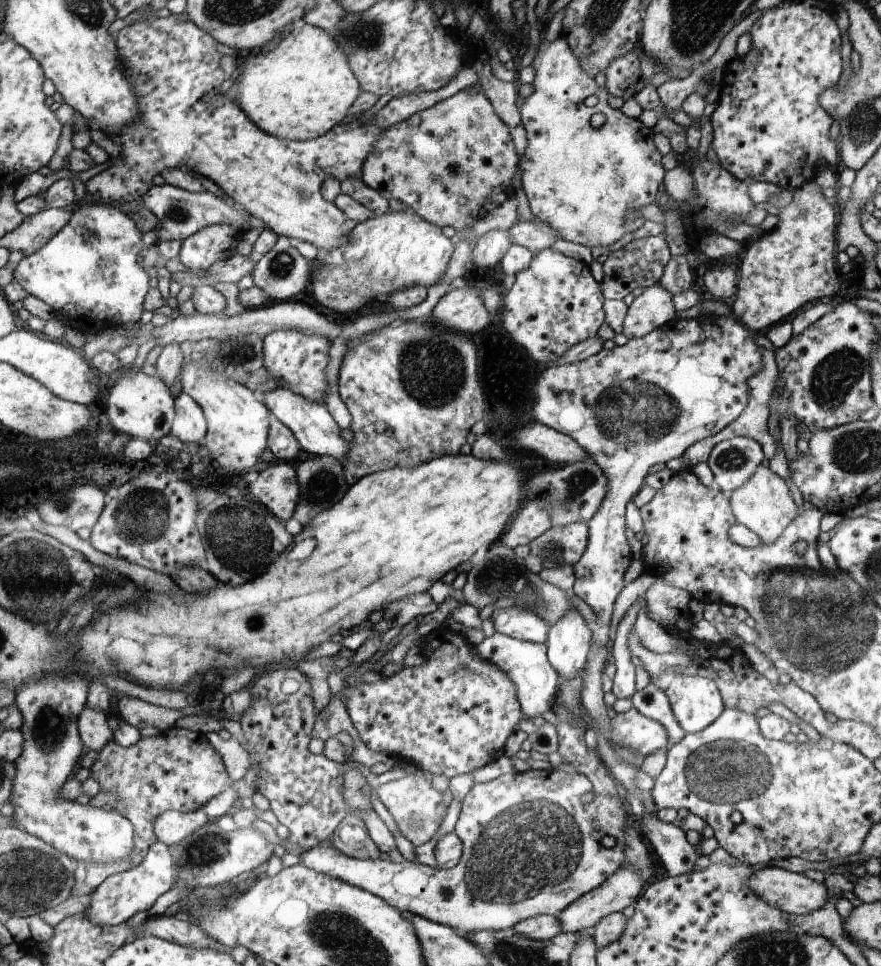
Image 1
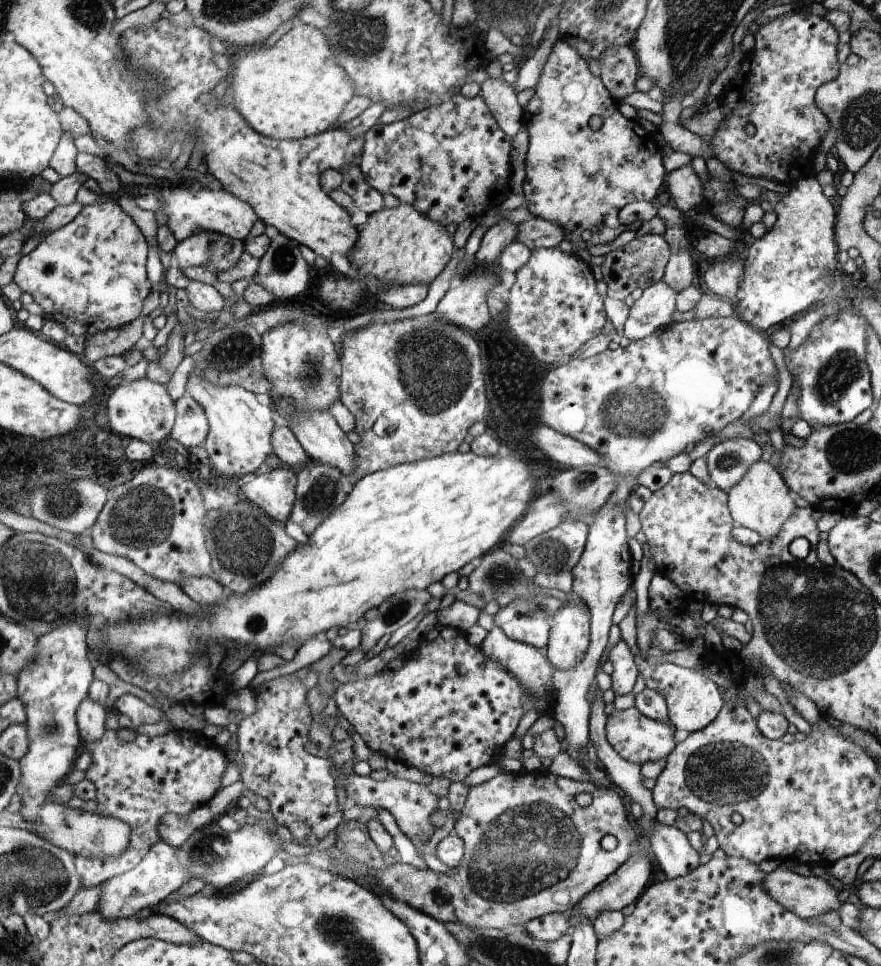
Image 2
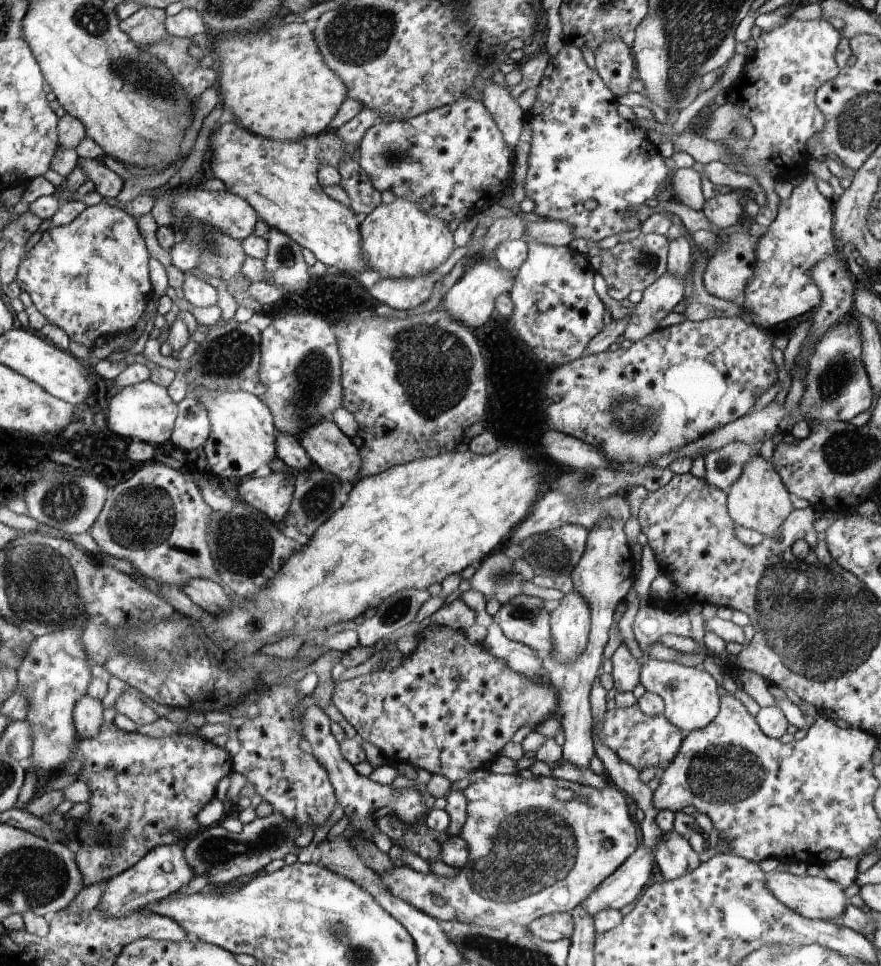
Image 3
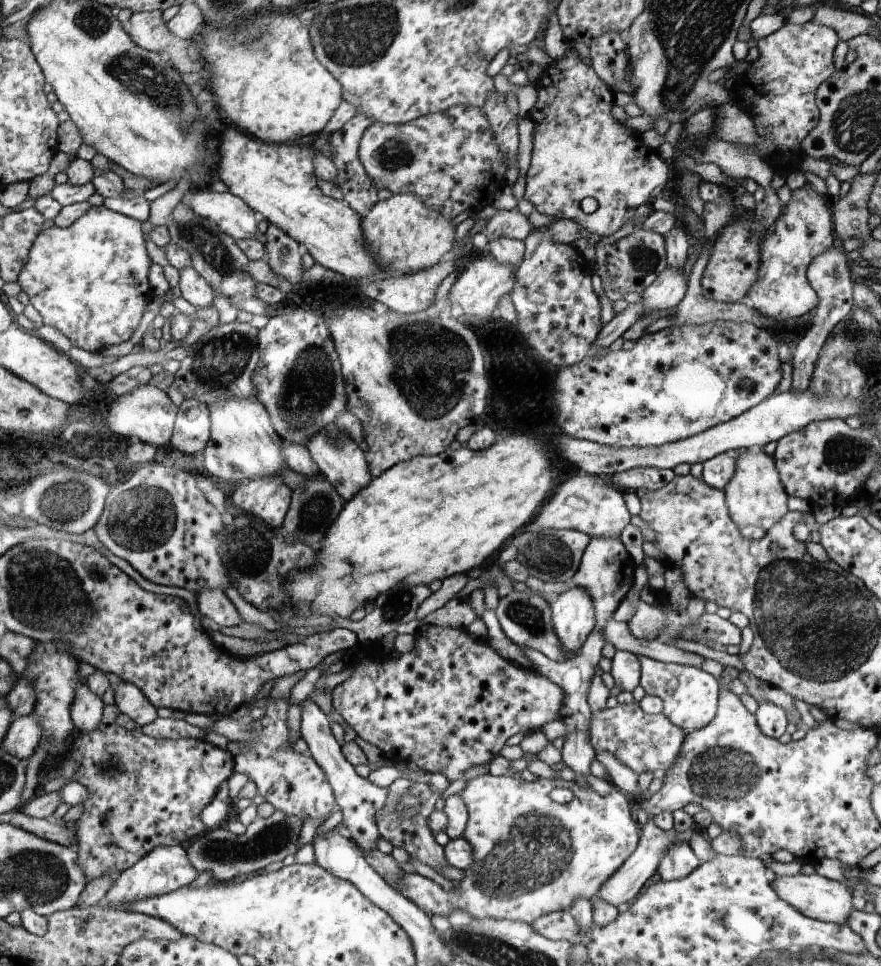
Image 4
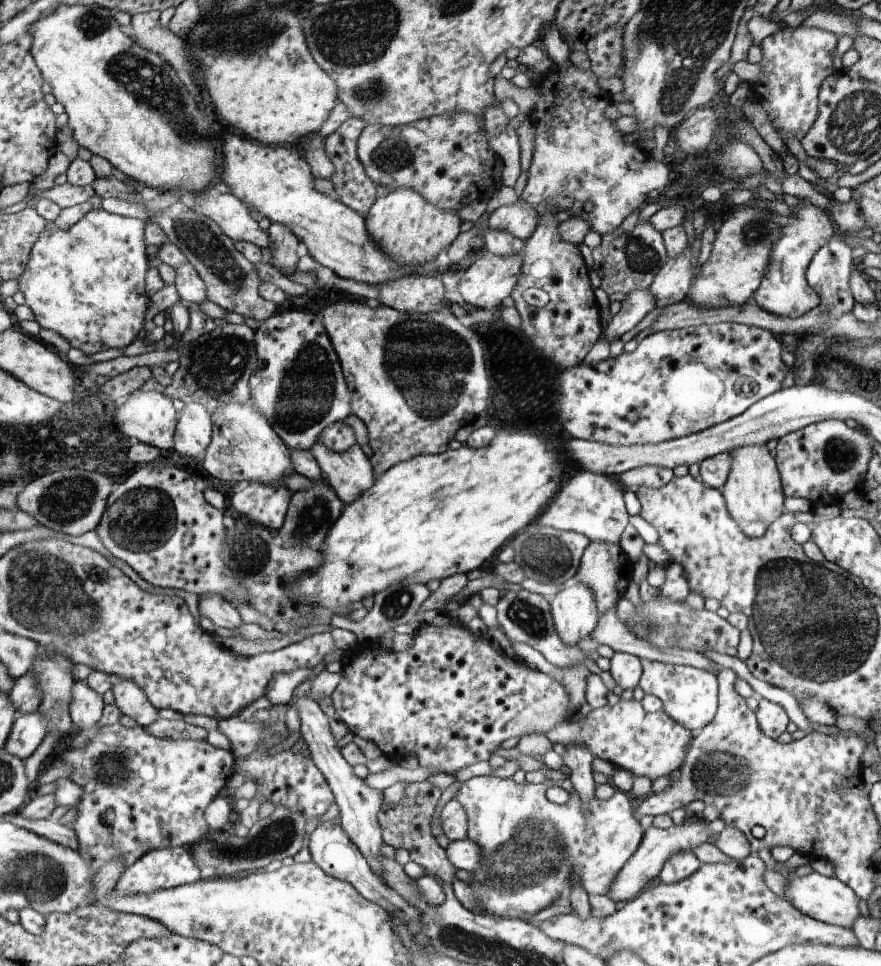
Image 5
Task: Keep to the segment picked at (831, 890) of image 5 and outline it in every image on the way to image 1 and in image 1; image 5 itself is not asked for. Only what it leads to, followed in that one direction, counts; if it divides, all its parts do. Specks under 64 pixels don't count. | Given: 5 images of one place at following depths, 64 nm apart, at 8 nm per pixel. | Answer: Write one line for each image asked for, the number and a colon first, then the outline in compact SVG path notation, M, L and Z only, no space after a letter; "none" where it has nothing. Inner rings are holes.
1: M769 864L769 868L753 872L753 876L749 878L749 888L753 888L753 892L757 892L757 896L761 896L765 902L773 904L775 908L783 910L789 916L807 916L807 914L819 912L821 908L825 908L829 904L829 900L835 900L835 898L829 898L823 882L809 880L803 874L793 874L783 868L773 866L773 864Z
2: M777 868L777 870L769 872L769 874L765 874L765 878L763 878L763 890L775 902L779 902L785 910L793 912L795 916L799 916L803 920L817 920L817 918L821 918L825 914L833 914L833 912L837 912L841 908L841 902L837 898L839 890L833 884L829 884L823 878L797 876L797 874L789 872L789 870L785 870L785 868Z
3: M775 872L773 878L767 882L767 888L777 896L779 902L783 902L787 908L795 910L799 916L809 918L809 920L835 922L845 914L849 906L849 898L845 898L843 888L827 880L825 876L815 878L815 876L791 876L787 872Z
4: M795 874L795 876L781 876L781 878L775 876L775 882L773 882L773 890L779 894L779 898L791 904L793 908L797 908L807 918L829 922L829 924L839 924L839 926L845 926L855 910L851 902L853 894L849 894L847 888L849 886L843 886L835 880L827 880L817 874L811 874L811 876Z

